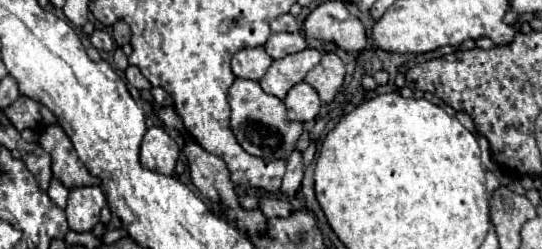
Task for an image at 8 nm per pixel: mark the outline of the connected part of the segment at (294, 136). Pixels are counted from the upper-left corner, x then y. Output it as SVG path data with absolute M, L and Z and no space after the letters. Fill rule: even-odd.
M237 78L229 90L229 106L231 106L231 128L245 152L263 160L289 158L289 154L295 150L297 140L303 132L303 124L287 120L285 106L279 98L265 94L259 82Z

